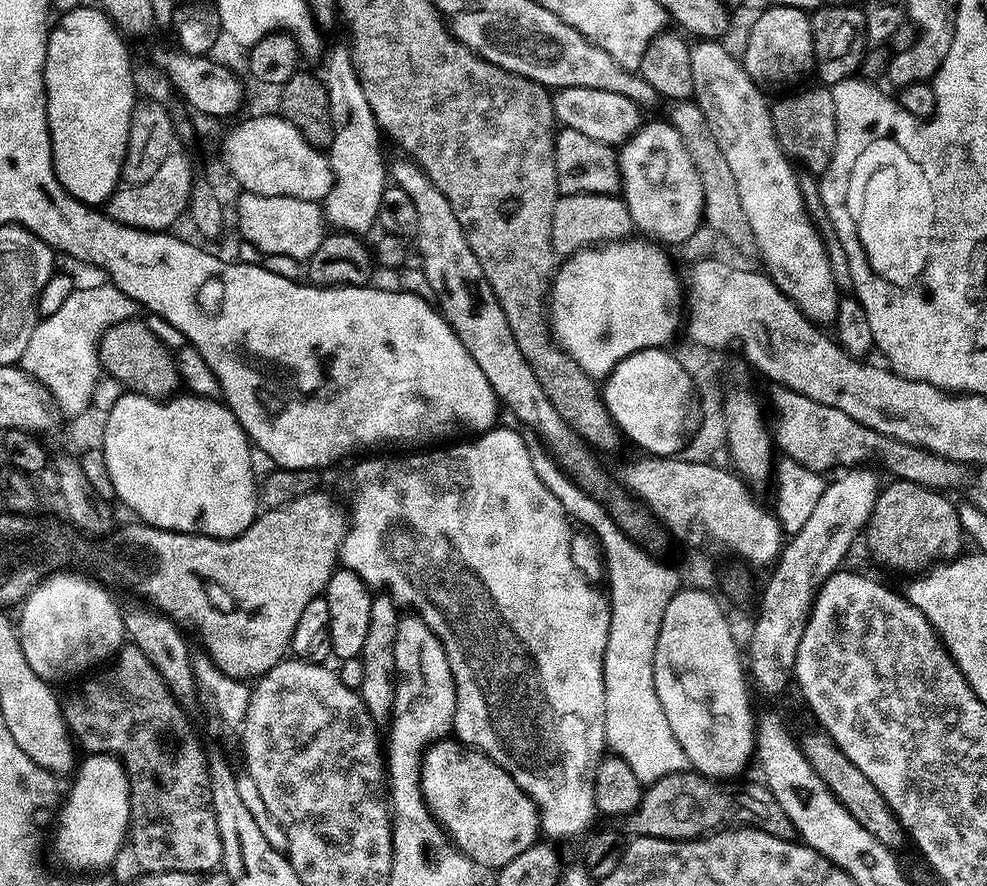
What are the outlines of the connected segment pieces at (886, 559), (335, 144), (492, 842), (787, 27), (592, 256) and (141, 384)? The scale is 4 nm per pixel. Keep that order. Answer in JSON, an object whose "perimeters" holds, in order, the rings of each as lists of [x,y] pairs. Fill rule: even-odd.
{"perimeters":[[[[896,478],[891,482],[893,484],[889,488],[887,485],[876,499],[876,508],[868,519],[866,540],[868,536],[868,548],[872,551],[873,558],[896,572],[908,572],[907,574],[920,574],[937,562],[957,559],[965,551],[964,528],[960,525],[960,516],[956,513],[955,506],[944,497],[947,495],[943,491],[909,480]]],[[[336,52],[332,61],[328,64],[328,76],[326,75],[326,87],[328,90],[328,101],[332,114],[332,143],[330,145],[330,159],[332,161],[332,189],[330,194],[322,201],[323,211],[326,213],[326,220],[333,225],[333,229],[353,234],[365,234],[377,223],[376,215],[378,206],[382,202],[382,194],[390,180],[390,168],[384,164],[384,152],[380,149],[380,136],[382,129],[376,123],[374,114],[370,110],[370,102],[366,98],[366,90],[362,90],[360,77],[356,71],[356,65],[350,59],[349,53]]],[[[455,738],[429,745],[421,766],[421,790],[428,811],[442,825],[456,848],[481,869],[499,870],[541,835],[536,803],[489,756]]],[[[784,3],[769,6],[759,13],[748,32],[742,63],[756,84],[792,84],[811,73],[816,67],[814,34],[809,13],[802,8],[791,8]]],[[[625,238],[623,240],[613,240],[611,244],[598,244],[590,248],[581,248],[579,252],[567,257],[563,261],[564,264],[555,269],[552,286],[550,289],[550,327],[553,336],[556,337],[556,343],[564,349],[564,352],[570,354],[570,358],[574,358],[574,362],[578,362],[578,366],[582,366],[582,370],[586,375],[593,378],[607,378],[614,366],[618,366],[618,362],[622,362],[622,358],[626,358],[630,354],[634,354],[638,350],[646,350],[647,348],[662,348],[671,345],[672,335],[682,328],[682,280],[676,277],[676,268],[672,265],[672,260],[663,252],[659,243],[653,242],[648,238]]],[[[140,318],[123,320],[105,332],[100,339],[100,362],[107,375],[119,380],[121,385],[128,387],[129,384],[133,393],[142,396],[168,398],[181,383],[173,349],[165,346],[156,337],[154,330],[150,330],[150,326]]]]}

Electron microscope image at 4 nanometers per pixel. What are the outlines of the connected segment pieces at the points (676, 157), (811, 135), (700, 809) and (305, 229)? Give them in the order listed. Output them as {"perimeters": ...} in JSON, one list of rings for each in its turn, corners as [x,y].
{"perimeters":[[[[667,119],[652,120],[641,123],[640,128],[629,140],[625,140],[618,152],[620,162],[620,182],[622,199],[627,204],[632,215],[633,225],[640,228],[647,237],[658,242],[680,244],[688,240],[704,220],[704,186],[702,178],[696,169],[694,158],[682,134]]],[[[819,87],[796,92],[793,96],[784,96],[777,104],[771,105],[772,125],[784,153],[801,169],[813,174],[827,172],[828,163],[832,161],[832,151],[836,148],[834,98],[827,87]]],[[[695,770],[666,774],[644,788],[640,804],[627,817],[629,833],[632,836],[653,836],[667,840],[695,840],[713,830],[723,829],[725,825],[737,824],[745,828],[760,828],[784,840],[793,839],[797,835],[796,827],[788,821],[778,802],[757,784],[748,784],[741,792],[724,797],[720,796],[719,783],[701,776]]],[[[244,192],[240,200],[240,232],[260,252],[268,256],[289,256],[292,260],[307,262],[324,241],[325,233],[320,232],[322,208],[315,200],[290,198],[289,196],[259,196],[253,192]]]]}

